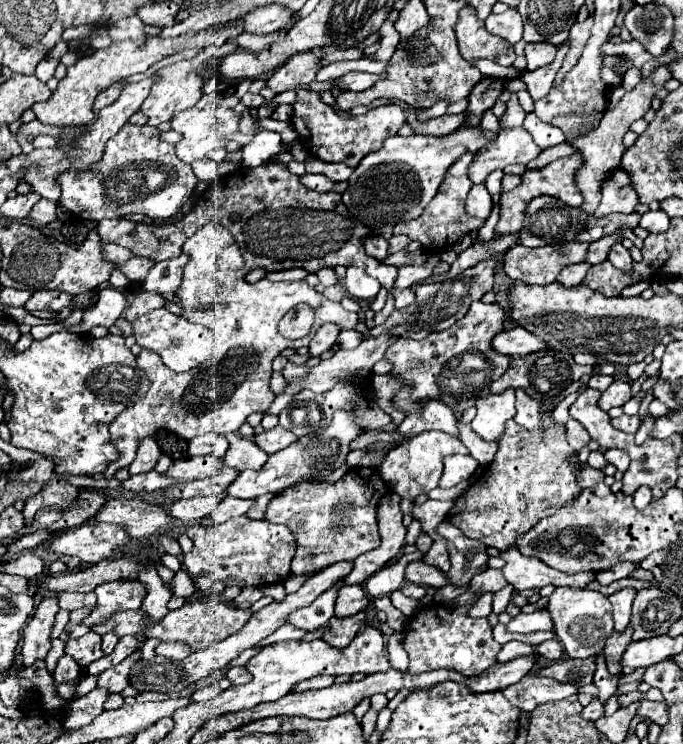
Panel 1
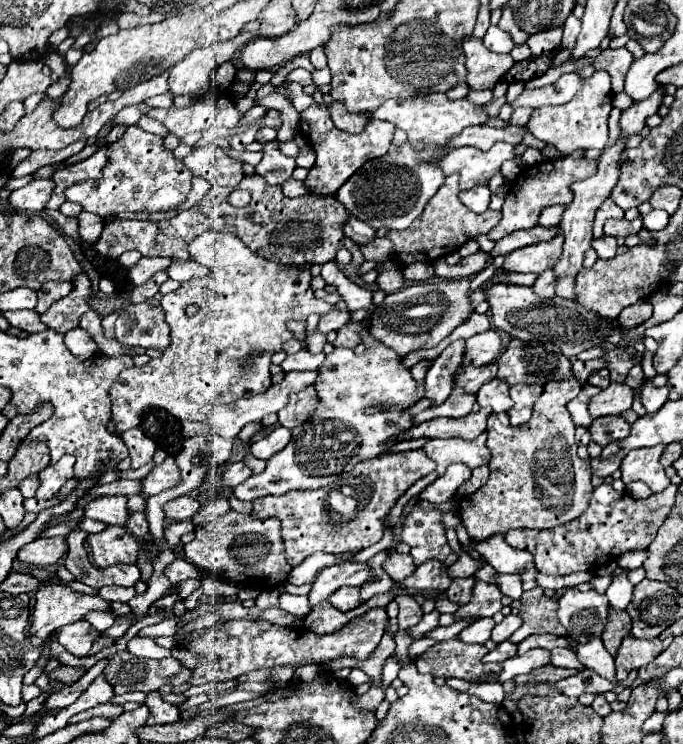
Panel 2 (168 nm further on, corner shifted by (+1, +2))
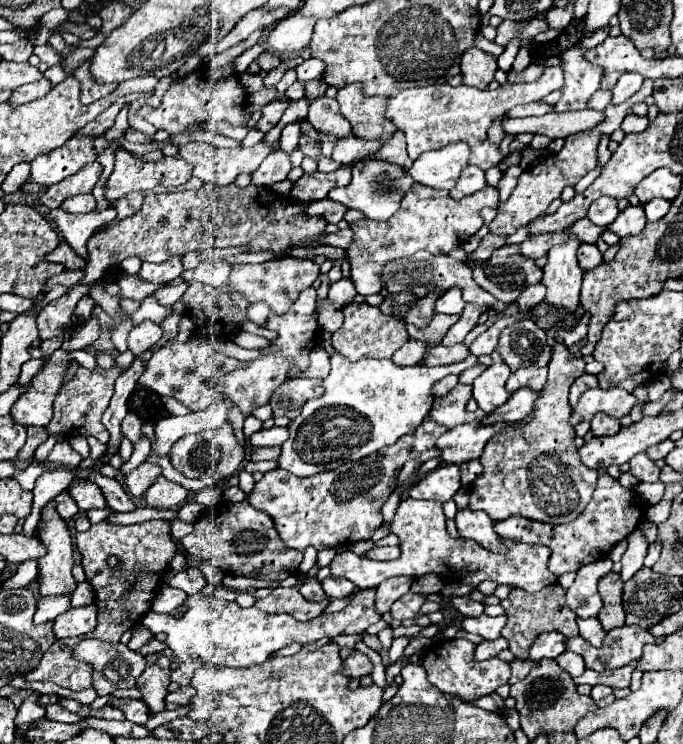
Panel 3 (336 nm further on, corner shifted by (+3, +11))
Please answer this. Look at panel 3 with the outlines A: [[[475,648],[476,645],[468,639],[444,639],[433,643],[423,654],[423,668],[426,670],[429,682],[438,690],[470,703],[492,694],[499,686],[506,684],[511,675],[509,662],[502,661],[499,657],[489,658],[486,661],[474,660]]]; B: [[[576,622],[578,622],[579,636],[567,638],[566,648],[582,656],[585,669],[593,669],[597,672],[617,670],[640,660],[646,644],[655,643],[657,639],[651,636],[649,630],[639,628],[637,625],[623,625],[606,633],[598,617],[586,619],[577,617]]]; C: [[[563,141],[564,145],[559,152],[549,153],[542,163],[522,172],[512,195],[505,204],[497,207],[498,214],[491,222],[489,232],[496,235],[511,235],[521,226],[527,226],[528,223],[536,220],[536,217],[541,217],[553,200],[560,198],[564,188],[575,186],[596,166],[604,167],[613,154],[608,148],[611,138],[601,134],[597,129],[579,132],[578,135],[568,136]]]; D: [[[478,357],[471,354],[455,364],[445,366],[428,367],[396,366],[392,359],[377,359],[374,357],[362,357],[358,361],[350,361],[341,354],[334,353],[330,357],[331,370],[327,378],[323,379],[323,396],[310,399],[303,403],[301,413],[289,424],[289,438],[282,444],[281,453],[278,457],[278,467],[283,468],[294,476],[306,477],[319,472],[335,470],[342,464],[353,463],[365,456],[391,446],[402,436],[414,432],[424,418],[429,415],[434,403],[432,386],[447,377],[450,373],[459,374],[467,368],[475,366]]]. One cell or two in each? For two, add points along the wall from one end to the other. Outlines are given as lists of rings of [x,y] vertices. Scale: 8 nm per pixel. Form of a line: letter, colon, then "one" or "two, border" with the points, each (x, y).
A: one
B: two, border (607, 633), (597, 647), (579, 636)
C: two, border (603, 135), (596, 149), (597, 165)
D: one

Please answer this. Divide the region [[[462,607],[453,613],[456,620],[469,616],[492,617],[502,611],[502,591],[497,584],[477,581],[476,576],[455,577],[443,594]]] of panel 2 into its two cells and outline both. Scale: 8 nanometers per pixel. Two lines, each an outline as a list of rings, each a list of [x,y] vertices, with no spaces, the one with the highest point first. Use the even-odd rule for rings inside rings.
[[[476,576],[455,577],[455,579],[451,579],[450,585],[443,595],[459,604],[469,603],[476,585]]]
[[[477,581],[470,602],[462,604],[462,607],[453,615],[456,620],[469,616],[492,617],[503,609],[502,596],[502,591],[500,591],[497,584]]]

